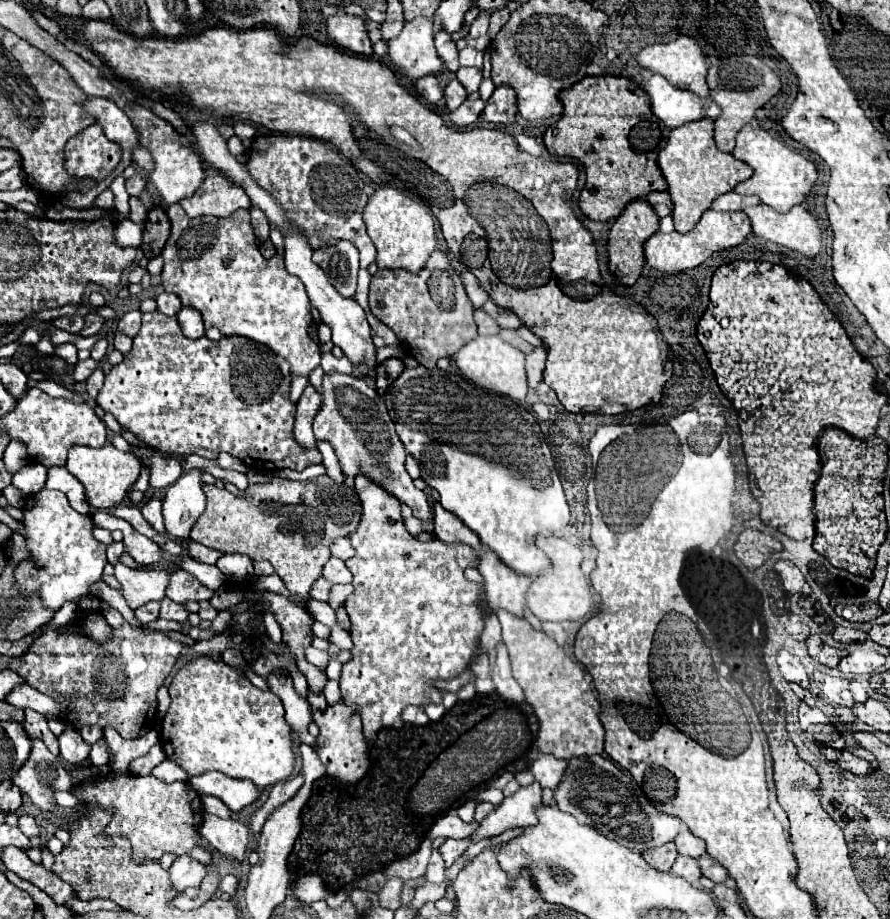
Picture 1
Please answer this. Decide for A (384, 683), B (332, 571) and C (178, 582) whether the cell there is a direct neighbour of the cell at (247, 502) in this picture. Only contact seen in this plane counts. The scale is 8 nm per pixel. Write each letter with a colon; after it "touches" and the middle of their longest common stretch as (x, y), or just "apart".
A: touches (361, 510)
B: touches (324, 565)
C: apart

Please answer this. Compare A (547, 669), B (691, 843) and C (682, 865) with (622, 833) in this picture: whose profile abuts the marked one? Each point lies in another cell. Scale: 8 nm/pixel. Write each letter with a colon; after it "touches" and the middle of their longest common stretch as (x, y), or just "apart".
A: touches (578, 756)
B: touches (678, 833)
C: apart

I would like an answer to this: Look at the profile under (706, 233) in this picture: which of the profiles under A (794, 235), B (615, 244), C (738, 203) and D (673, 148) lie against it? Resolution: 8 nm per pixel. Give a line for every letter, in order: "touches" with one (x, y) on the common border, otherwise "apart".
A: touches (750, 220)
B: touches (643, 248)
C: touches (726, 211)
D: touches (694, 225)

